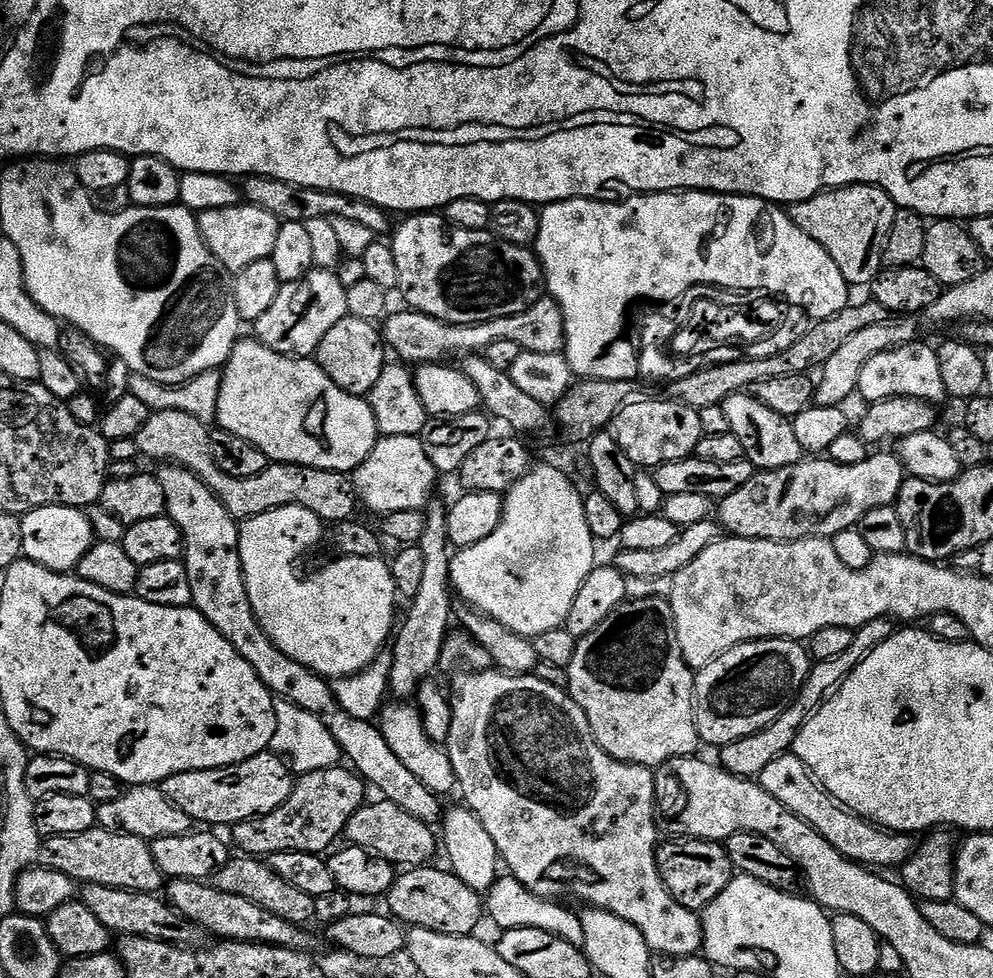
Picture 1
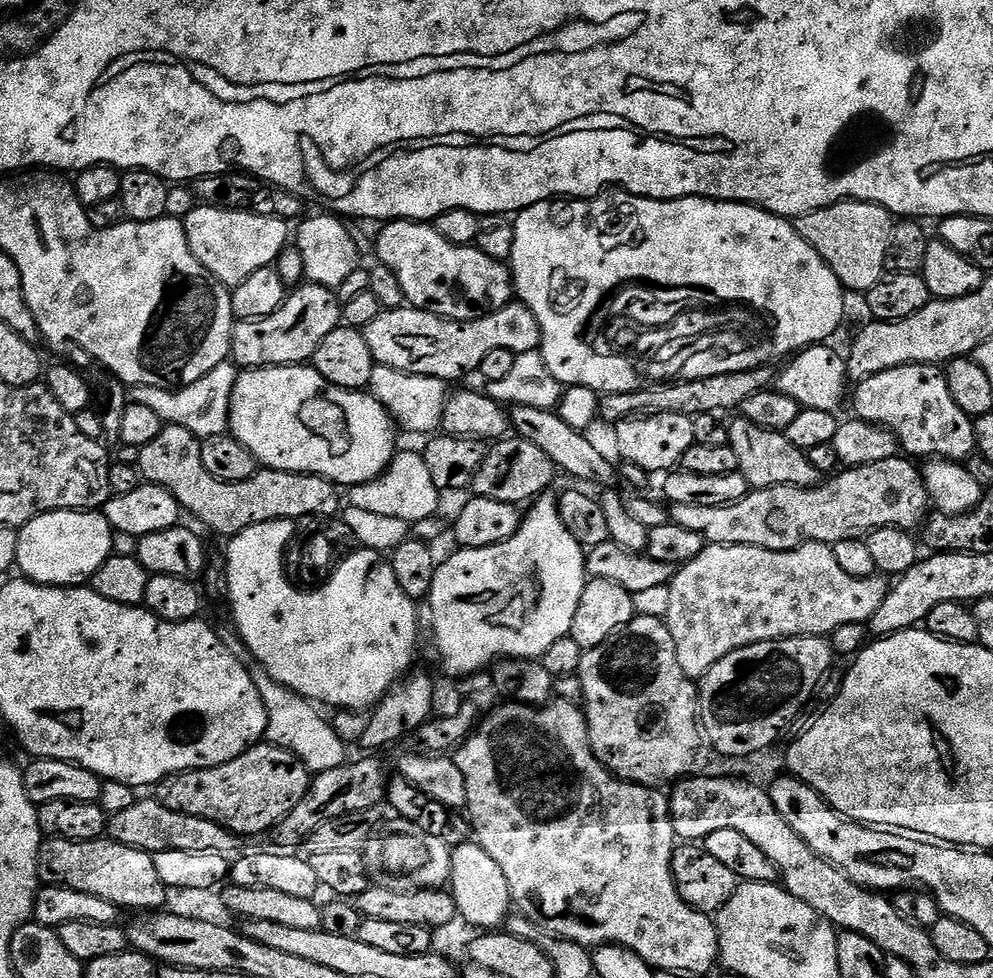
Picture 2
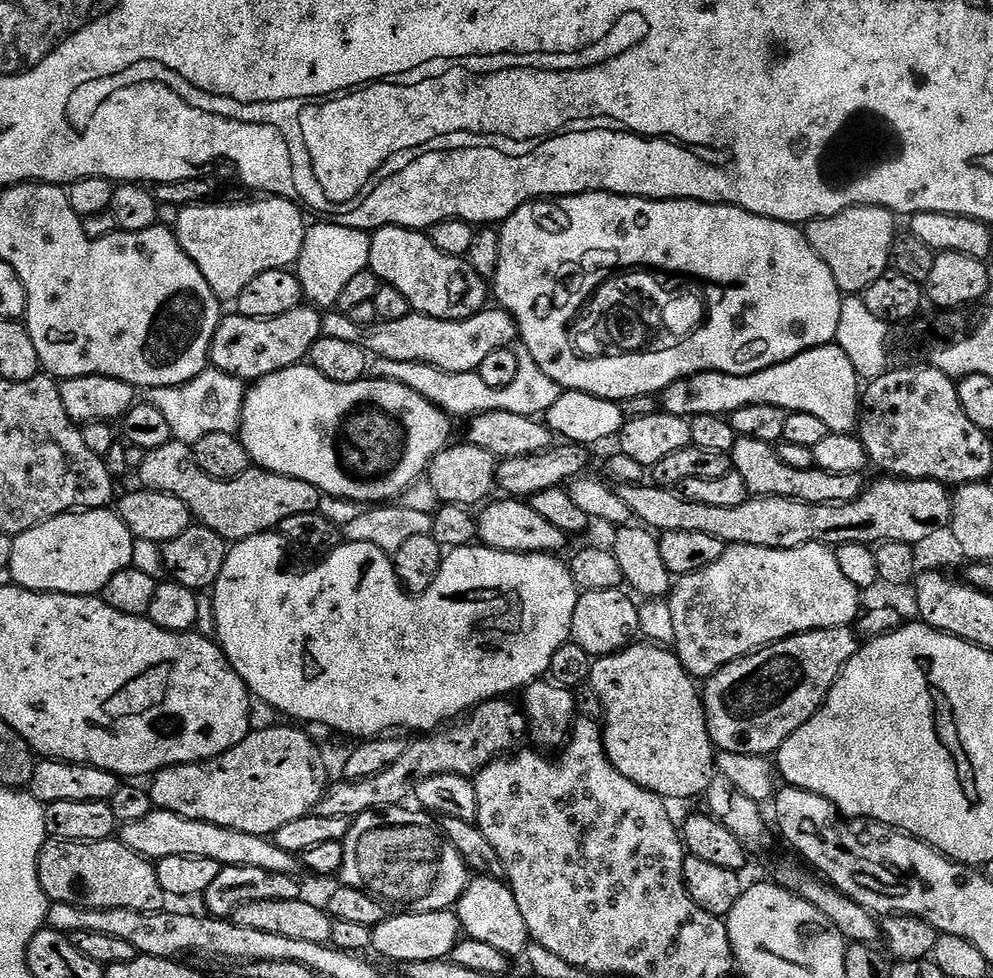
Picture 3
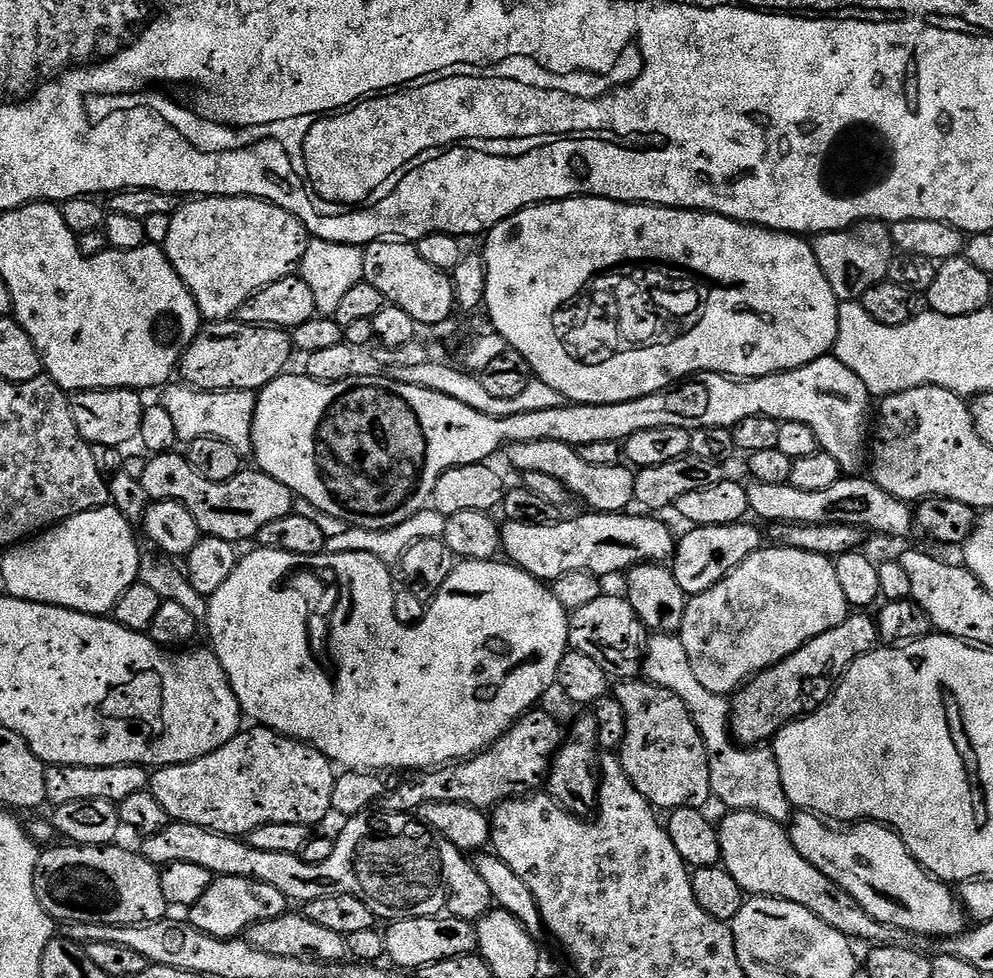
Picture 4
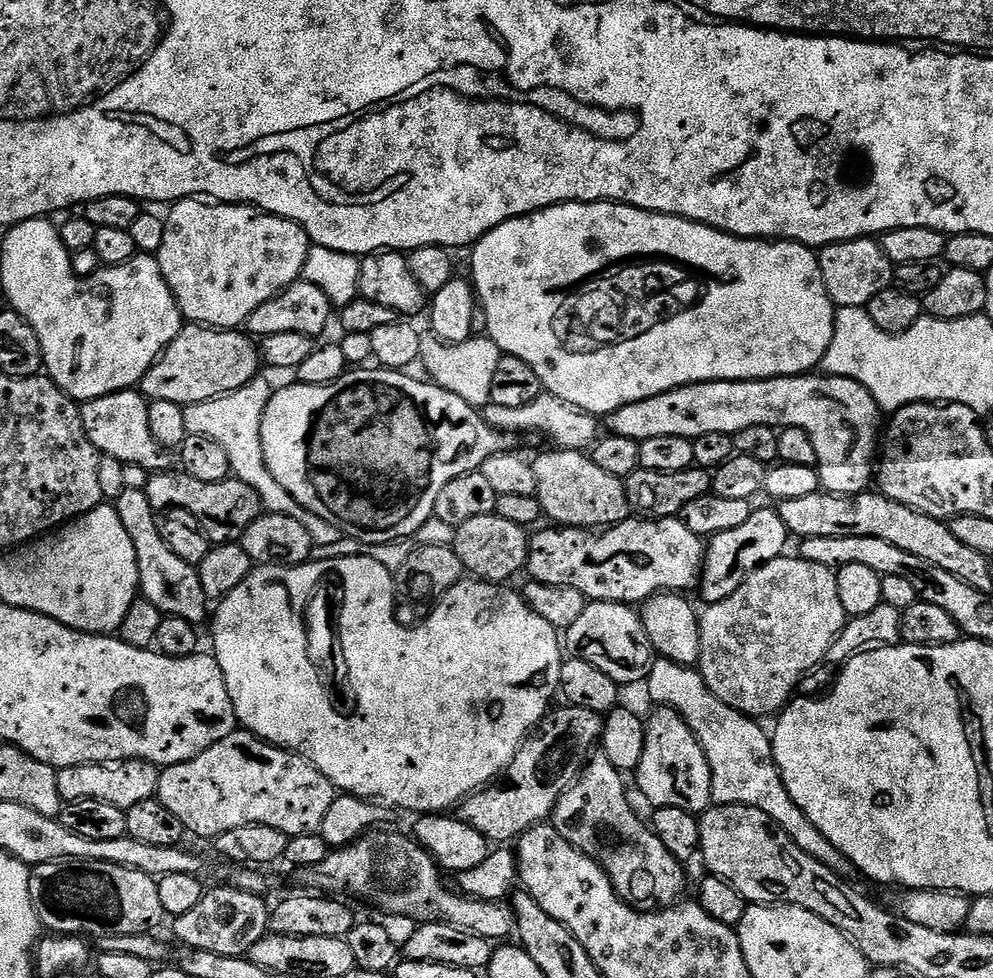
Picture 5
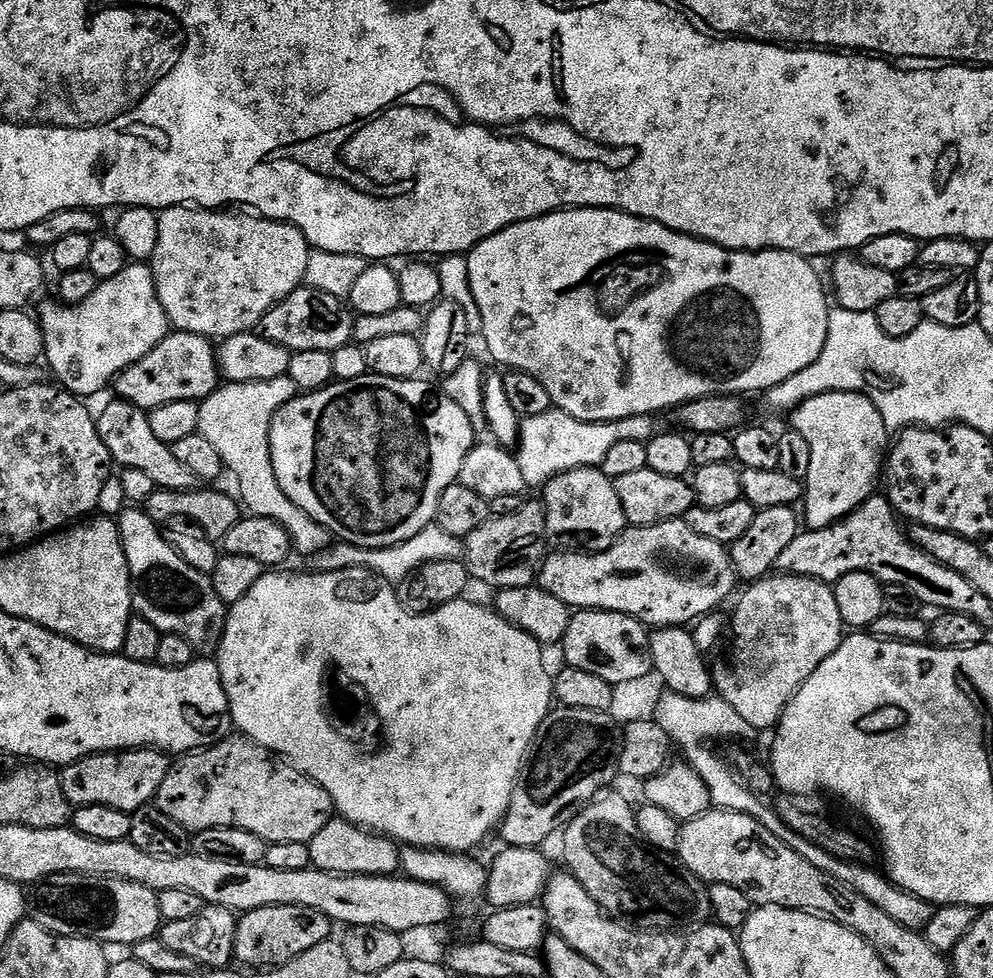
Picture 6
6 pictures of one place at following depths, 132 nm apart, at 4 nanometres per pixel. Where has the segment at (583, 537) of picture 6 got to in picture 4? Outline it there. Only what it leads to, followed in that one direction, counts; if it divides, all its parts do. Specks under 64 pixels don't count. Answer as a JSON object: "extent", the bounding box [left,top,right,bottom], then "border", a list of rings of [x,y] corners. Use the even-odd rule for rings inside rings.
{"extent":[506,442,636,512],"border":[[[518,442],[509,444],[506,448],[508,460],[517,468],[520,474],[533,472],[534,474],[550,474],[550,478],[558,478],[562,486],[573,497],[576,496],[585,505],[585,509],[593,512],[623,512],[634,504],[634,478],[636,472],[627,463],[621,462],[614,466],[590,466],[582,462],[579,451],[573,445],[562,442]]]}

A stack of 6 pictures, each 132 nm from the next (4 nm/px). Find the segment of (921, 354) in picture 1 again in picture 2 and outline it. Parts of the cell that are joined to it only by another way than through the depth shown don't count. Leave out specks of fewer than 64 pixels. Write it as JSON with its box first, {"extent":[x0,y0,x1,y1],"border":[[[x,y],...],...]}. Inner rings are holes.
{"extent":[850,364,976,461],"border":[[[903,364],[894,370],[882,370],[882,374],[874,374],[870,378],[859,381],[850,396],[855,419],[865,420],[872,424],[881,424],[891,428],[899,447],[909,457],[939,458],[941,460],[967,461],[976,452],[973,417],[967,416],[954,402],[950,395],[950,386],[946,386],[943,371],[935,364]]]}

